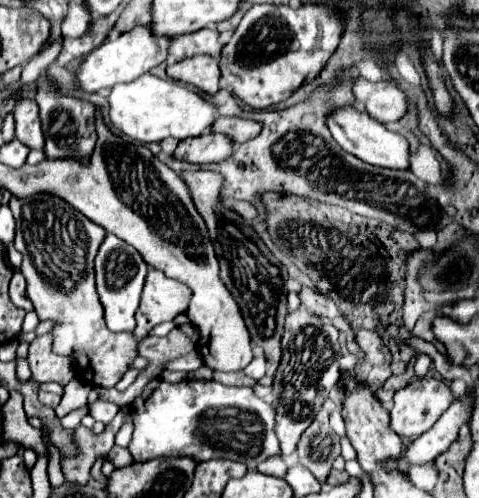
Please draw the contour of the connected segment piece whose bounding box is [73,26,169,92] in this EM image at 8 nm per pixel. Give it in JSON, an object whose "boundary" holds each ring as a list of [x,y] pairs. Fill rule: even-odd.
{"boundary":[[[139,26],[131,32],[121,34],[117,40],[105,40],[99,48],[95,48],[75,70],[73,80],[85,92],[99,92],[105,88],[113,88],[119,82],[131,82],[137,76],[149,72],[153,66],[165,62],[169,40],[151,36],[149,26]]]}

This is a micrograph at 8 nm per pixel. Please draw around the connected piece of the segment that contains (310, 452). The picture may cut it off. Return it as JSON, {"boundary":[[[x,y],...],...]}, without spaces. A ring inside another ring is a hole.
{"boundary":[[[321,410],[297,444],[299,462],[309,468],[319,482],[327,480],[331,464],[341,456],[339,440],[341,438],[329,426],[329,412]]]}

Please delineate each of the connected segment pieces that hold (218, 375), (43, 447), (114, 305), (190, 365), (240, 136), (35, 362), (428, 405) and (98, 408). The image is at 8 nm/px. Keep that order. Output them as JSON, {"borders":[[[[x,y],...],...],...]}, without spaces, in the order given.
{"borders":[[[[215,372],[215,380],[225,384],[225,386],[253,386],[255,380],[245,378],[241,372],[231,372],[231,374],[223,374],[223,372]]],[[[13,392],[11,398],[3,404],[3,428],[5,428],[5,440],[17,442],[23,448],[33,448],[39,456],[49,456],[49,448],[43,440],[43,432],[33,428],[27,422],[25,410],[23,410],[23,396],[19,392]]],[[[107,234],[97,258],[95,258],[95,280],[97,280],[97,294],[99,300],[105,308],[105,322],[107,326],[121,326],[121,330],[135,330],[135,312],[139,308],[143,284],[145,284],[145,274],[149,266],[143,262],[141,254],[123,242],[121,238]]],[[[196,349],[188,355],[169,361],[165,365],[166,370],[193,372],[204,364],[200,352]]],[[[217,118],[211,126],[211,132],[221,132],[229,136],[235,144],[255,138],[259,130],[261,130],[261,124],[253,120],[243,120],[243,118]]],[[[51,334],[39,336],[31,342],[27,360],[37,382],[59,382],[65,386],[73,378],[71,360],[63,360],[63,356],[51,352]]],[[[435,376],[417,378],[395,394],[395,398],[393,398],[395,406],[391,408],[391,428],[401,438],[417,438],[423,432],[427,432],[455,400],[457,400],[457,396],[441,378],[435,378]]],[[[97,400],[97,402],[89,404],[89,414],[91,414],[95,420],[103,422],[105,426],[111,424],[111,420],[115,418],[117,412],[119,412],[119,406],[117,406],[117,404],[111,404],[111,402],[105,402],[105,400]]]]}

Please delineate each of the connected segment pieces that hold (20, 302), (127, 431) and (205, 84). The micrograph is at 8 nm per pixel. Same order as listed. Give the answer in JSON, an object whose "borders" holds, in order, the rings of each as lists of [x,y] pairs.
{"borders":[[[[15,272],[13,278],[11,278],[11,284],[9,284],[9,296],[11,296],[11,302],[23,310],[33,310],[33,304],[31,300],[27,300],[27,292],[25,292],[25,280],[23,280],[23,274],[21,272]]],[[[127,420],[127,422],[123,424],[123,430],[117,432],[117,436],[115,436],[115,444],[121,446],[121,448],[127,448],[129,442],[131,442],[131,432],[133,432],[133,428],[131,428],[131,422]]],[[[193,56],[173,66],[167,66],[167,76],[171,80],[193,84],[205,94],[213,96],[219,90],[219,62],[209,56]]]]}

